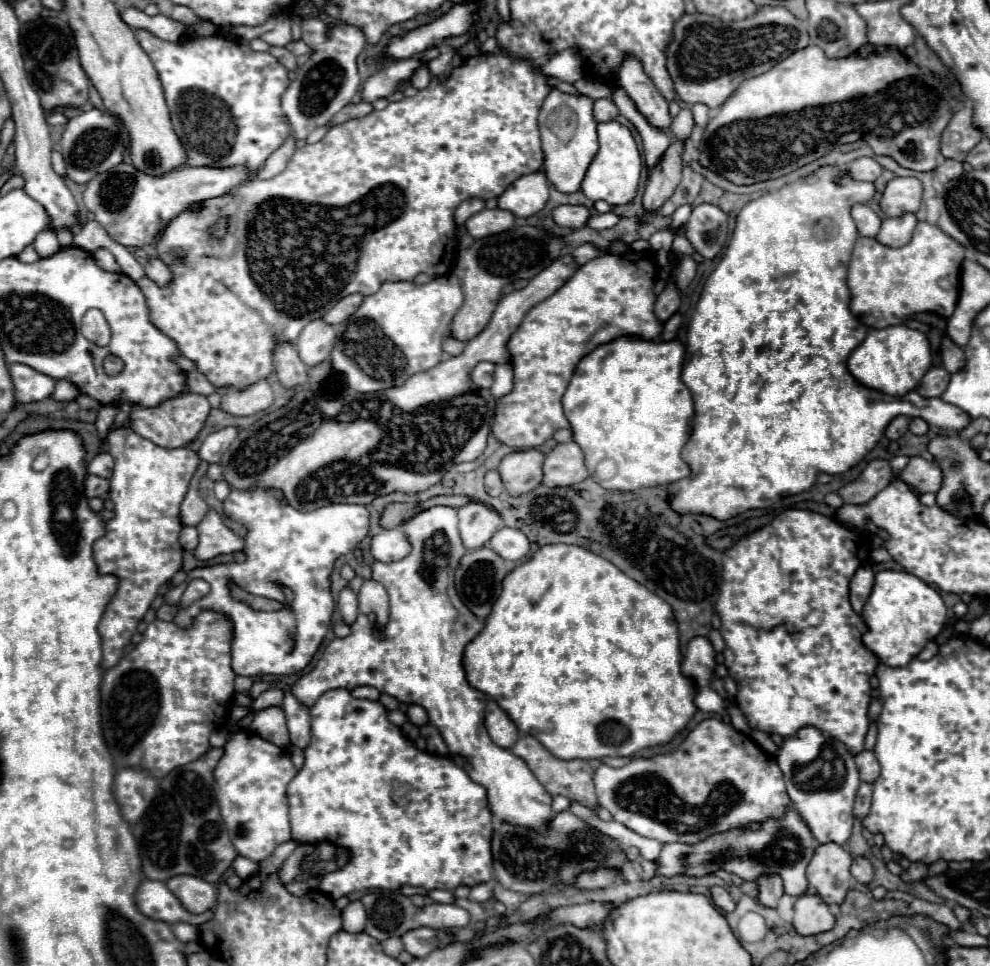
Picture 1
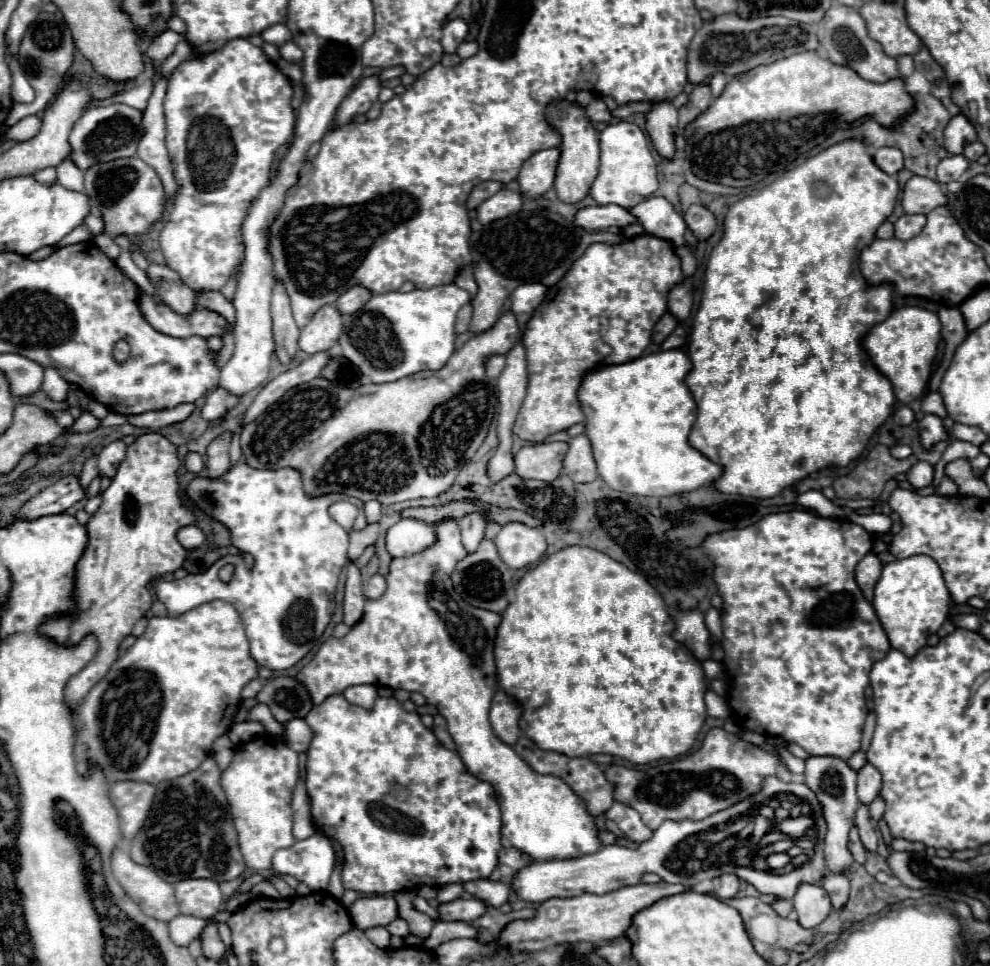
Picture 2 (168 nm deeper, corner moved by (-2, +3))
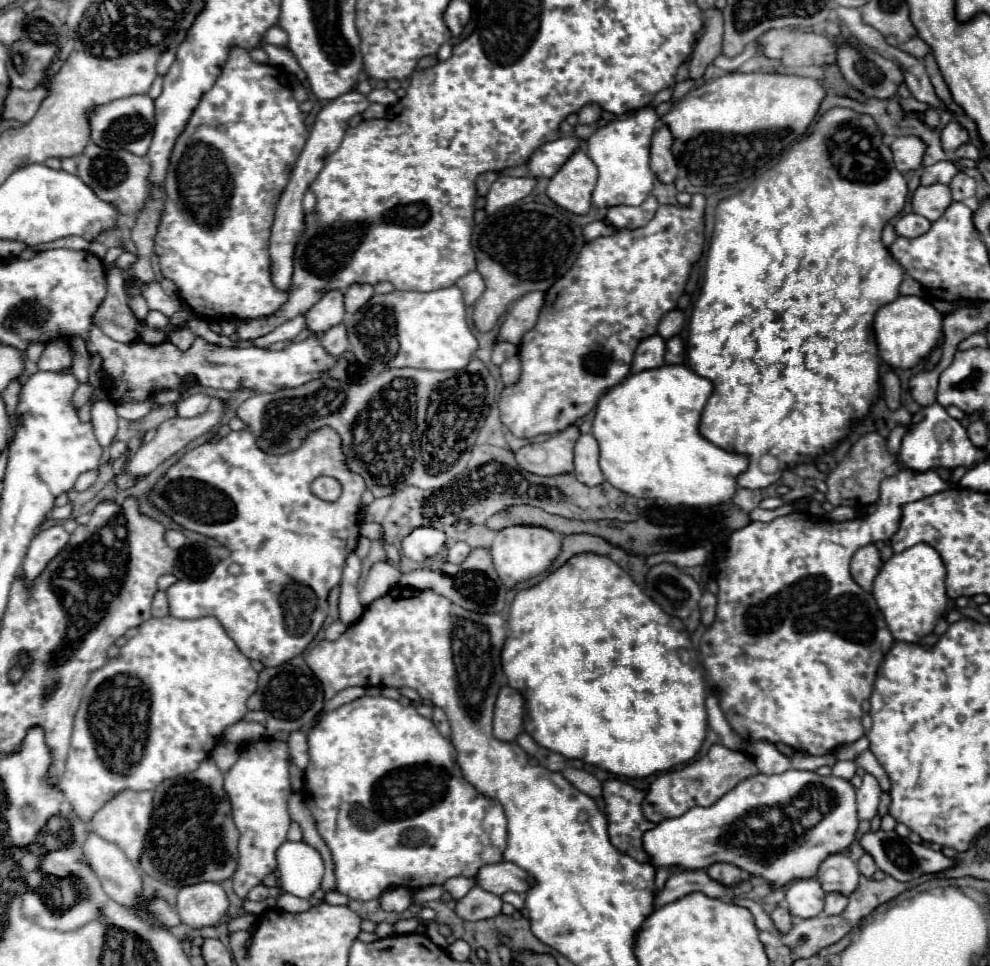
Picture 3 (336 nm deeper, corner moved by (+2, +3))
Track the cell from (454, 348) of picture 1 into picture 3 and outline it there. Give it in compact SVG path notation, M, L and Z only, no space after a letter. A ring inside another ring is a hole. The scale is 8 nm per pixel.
M477 270L473 272L467 272L465 276L461 276L461 280L457 280L457 286L461 288L463 292L463 300L465 300L465 306L473 306L475 300L483 294L485 290L485 284L483 284L483 278Z

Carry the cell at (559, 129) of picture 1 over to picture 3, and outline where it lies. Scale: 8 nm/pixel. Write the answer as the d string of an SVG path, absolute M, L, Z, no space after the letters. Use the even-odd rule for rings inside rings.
M579 148L549 180L547 196L569 212L587 214L595 182L597 182L597 166Z

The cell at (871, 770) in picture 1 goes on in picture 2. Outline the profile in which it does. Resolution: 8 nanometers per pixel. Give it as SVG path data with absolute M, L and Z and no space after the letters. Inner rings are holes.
M865 764L859 774L857 774L857 796L859 796L859 804L865 804L869 806L877 796L879 796L879 790L881 790L881 772L871 766L871 764Z

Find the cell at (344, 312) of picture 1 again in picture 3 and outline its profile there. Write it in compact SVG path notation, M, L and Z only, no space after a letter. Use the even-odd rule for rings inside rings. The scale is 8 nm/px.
M353 284L345 290L345 310L349 314L357 312L369 298L373 296L373 286L369 284Z

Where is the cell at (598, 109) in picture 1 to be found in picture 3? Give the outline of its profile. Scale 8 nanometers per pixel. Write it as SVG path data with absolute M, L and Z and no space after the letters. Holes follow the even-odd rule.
M587 104L579 110L579 124L595 124L601 118L601 108L597 104Z

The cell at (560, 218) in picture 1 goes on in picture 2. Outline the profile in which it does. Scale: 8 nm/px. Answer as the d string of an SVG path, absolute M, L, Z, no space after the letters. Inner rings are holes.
M617 204L607 206L591 206L583 208L575 216L575 224L585 230L607 230L607 228L625 228L629 224L637 224L637 216L631 214L631 210L621 208Z

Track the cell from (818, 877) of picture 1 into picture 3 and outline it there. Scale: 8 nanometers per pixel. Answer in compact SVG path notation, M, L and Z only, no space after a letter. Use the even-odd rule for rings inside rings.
M829 892L827 898L825 898L825 910L823 910L823 912L825 912L827 916L831 916L831 914L841 914L841 912L845 910L847 902L849 902L849 898L847 898L845 894L841 894L841 892Z

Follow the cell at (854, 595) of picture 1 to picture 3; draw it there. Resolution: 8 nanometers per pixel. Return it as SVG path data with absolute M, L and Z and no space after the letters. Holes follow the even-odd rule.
M873 544L859 548L851 558L851 576L867 592L871 592L871 584L879 568L881 568L881 556Z

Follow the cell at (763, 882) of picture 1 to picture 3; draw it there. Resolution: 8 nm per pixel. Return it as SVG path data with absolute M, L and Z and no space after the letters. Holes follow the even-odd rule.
M777 906L773 912L771 912L771 918L775 922L775 926L779 928L779 932L789 932L791 930L791 924L793 924L793 918L789 914L789 910L785 906Z

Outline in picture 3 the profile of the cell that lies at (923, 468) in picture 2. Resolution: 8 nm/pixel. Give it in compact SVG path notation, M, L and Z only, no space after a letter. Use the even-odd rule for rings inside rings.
M903 468L897 474L893 474L893 476L889 476L887 480L881 482L879 506L869 516L855 518L855 520L849 520L849 522L835 522L835 520L829 520L829 518L809 516L807 512L791 512L791 514L779 516L771 522L749 522L747 526L739 528L737 532L731 532L725 548L715 548L715 550L709 552L707 564L713 564L713 568L715 568L715 580L717 580L717 586L719 586L719 594L717 594L719 602L717 602L715 622L701 638L701 658L703 658L707 684L709 684L709 688L717 690L719 706L721 706L727 722L731 724L731 728L739 736L743 736L749 742L755 742L755 740L783 742L783 744L787 744L787 746L791 746L799 752L805 752L805 754L811 754L811 756L825 756L825 754L835 752L841 746L849 746L849 744L857 742L865 734L863 726L861 726L861 714L863 714L861 702L871 694L877 666L881 664L889 646L893 646L893 636L891 636L885 620L879 620L879 608L875 604L875 598L853 582L853 578L849 574L849 562L859 548L873 544L873 542L879 542L879 540L889 540L897 532L899 518L901 518L901 504L921 500L925 496L937 494L937 492L947 490L947 488L949 488L949 482L941 480L935 470L913 472L913 470Z

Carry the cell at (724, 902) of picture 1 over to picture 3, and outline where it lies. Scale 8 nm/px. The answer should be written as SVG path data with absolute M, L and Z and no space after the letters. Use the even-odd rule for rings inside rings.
M717 862L717 864L709 866L707 868L707 874L709 874L711 880L717 880L719 884L725 884L727 888L737 886L743 880L743 872L737 866L723 864L723 862Z

